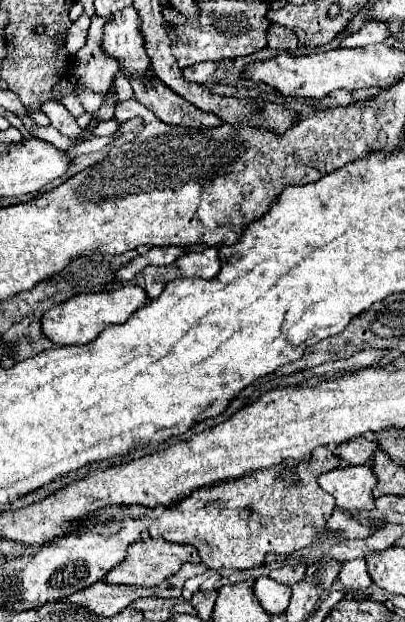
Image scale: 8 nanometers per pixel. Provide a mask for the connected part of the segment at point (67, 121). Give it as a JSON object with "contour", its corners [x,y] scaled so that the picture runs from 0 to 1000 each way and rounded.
{"contour":[[[114,162],[114,166],[99,166],[99,178],[119,185],[119,191],[128,195],[128,201],[153,214],[153,217],[168,217],[168,220],[193,220],[202,214],[202,207],[193,204],[188,191],[163,178],[158,169],[148,169],[143,162]]]}

